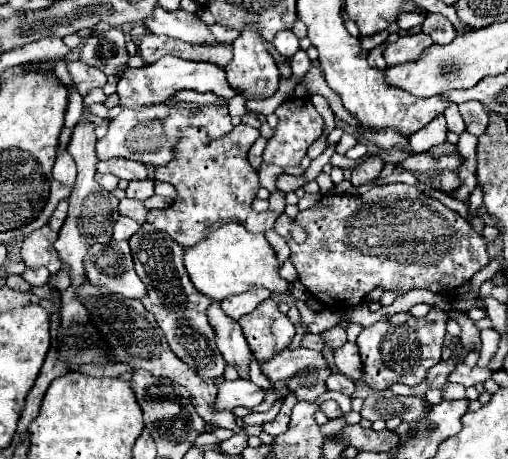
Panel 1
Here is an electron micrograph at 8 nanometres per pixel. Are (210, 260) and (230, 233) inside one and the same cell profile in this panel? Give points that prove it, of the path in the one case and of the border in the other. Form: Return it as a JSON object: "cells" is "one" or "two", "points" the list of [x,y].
{"cells":"one","points":[[221,247]]}

